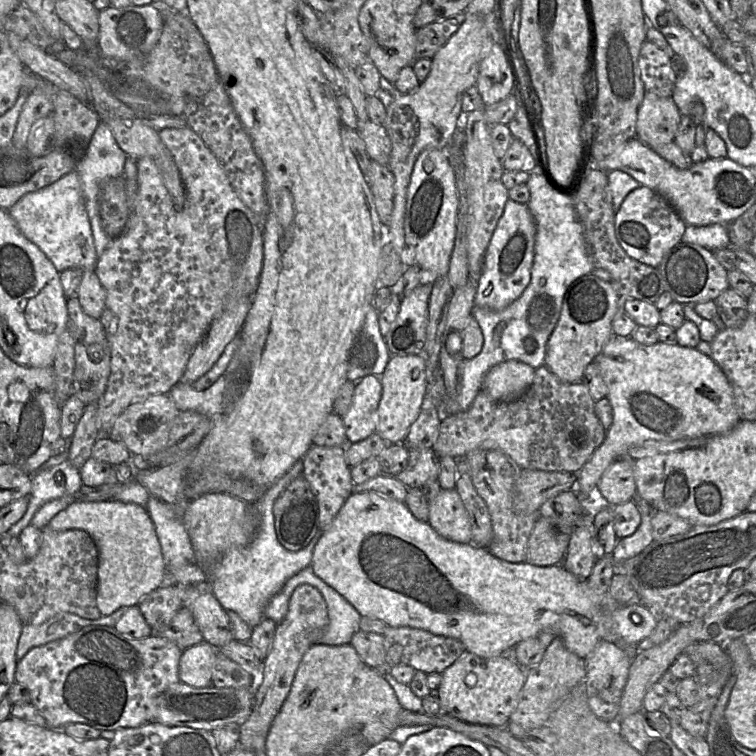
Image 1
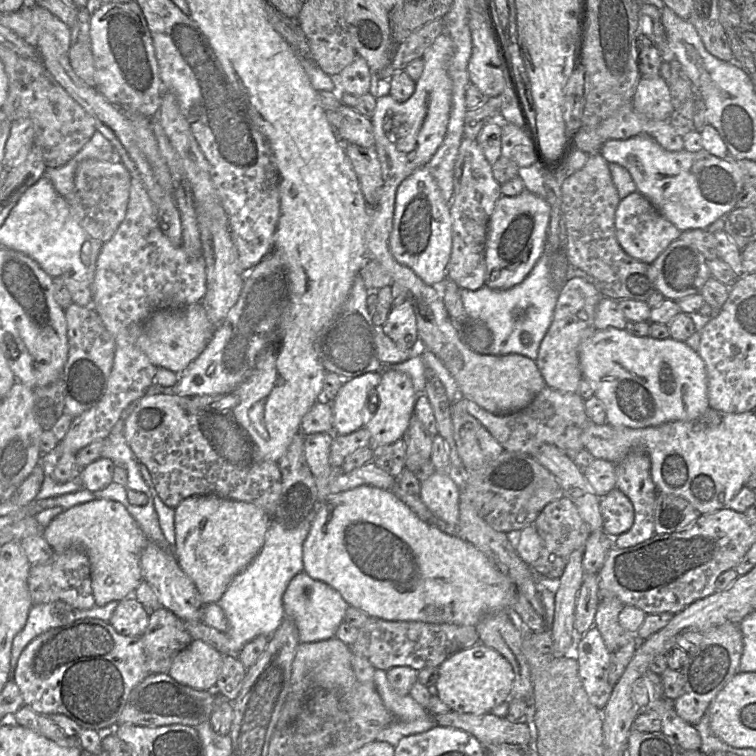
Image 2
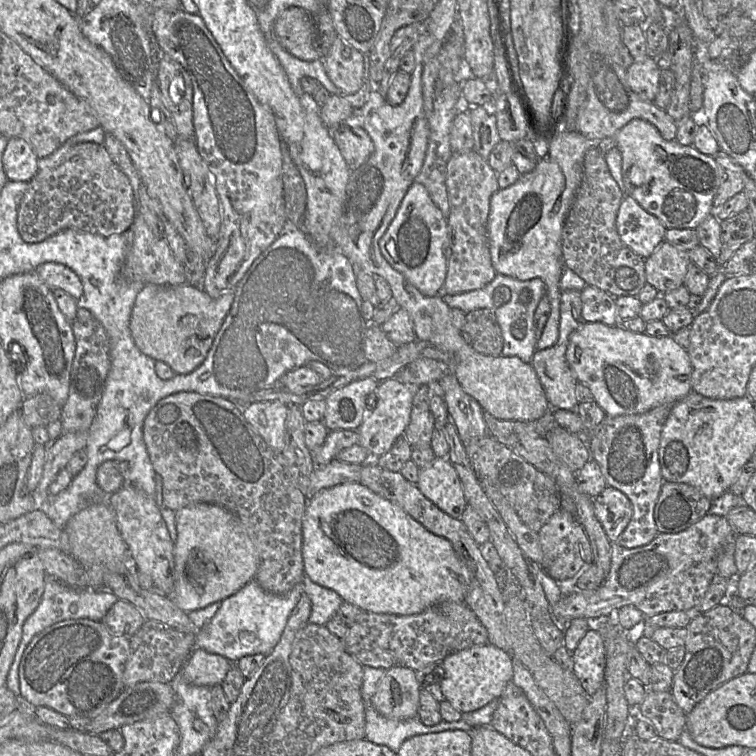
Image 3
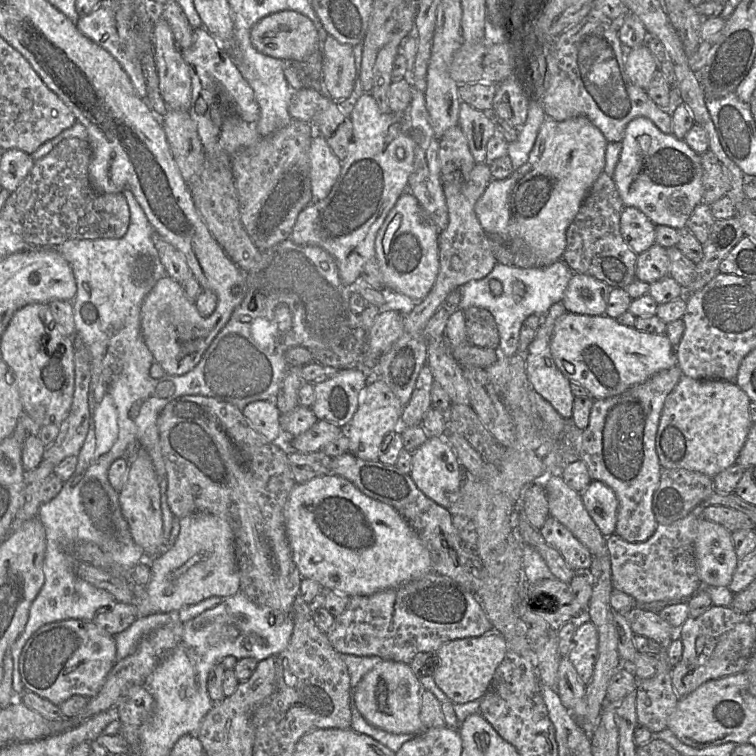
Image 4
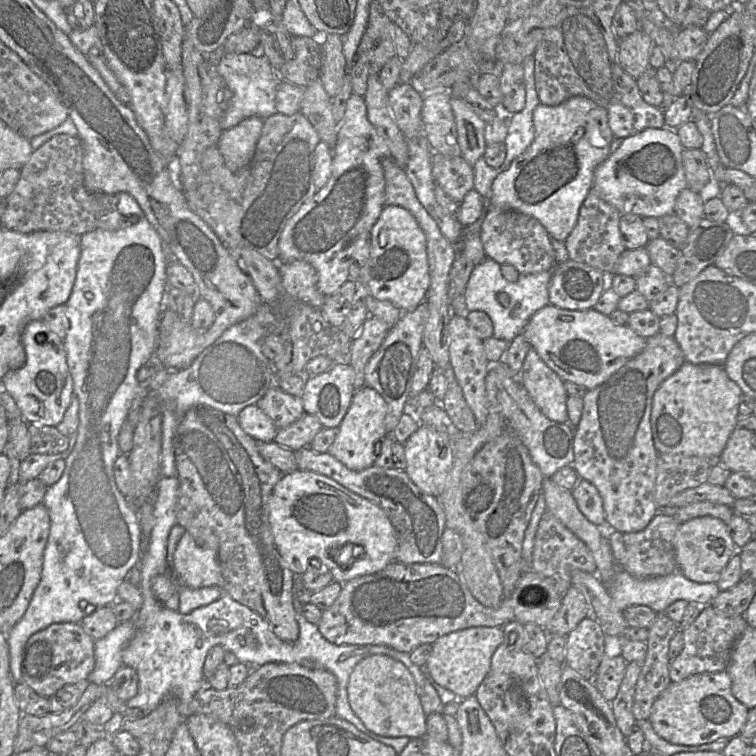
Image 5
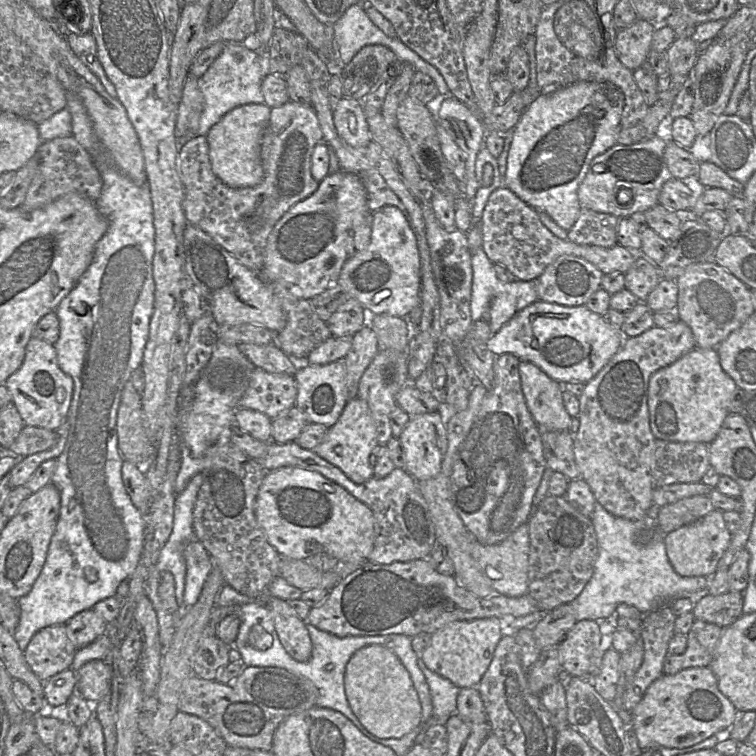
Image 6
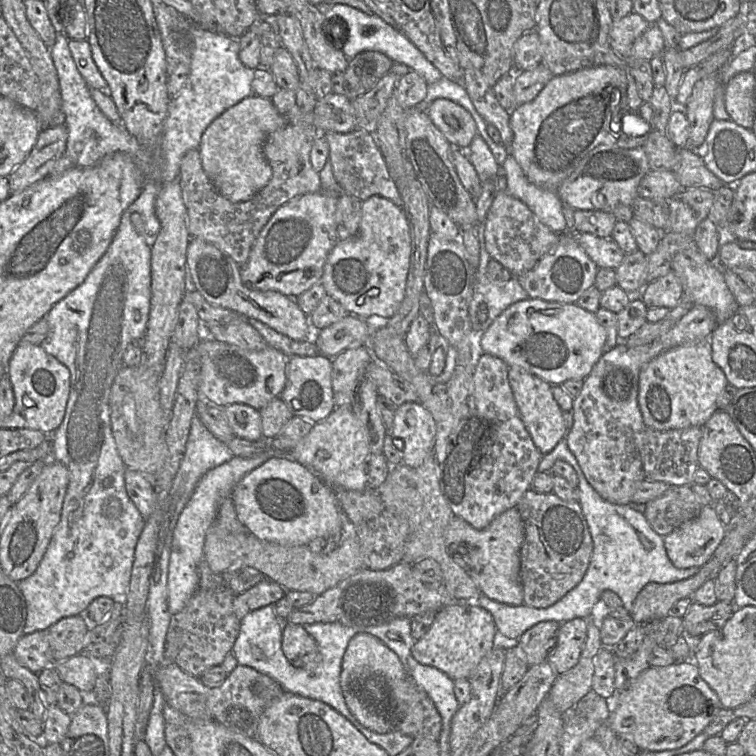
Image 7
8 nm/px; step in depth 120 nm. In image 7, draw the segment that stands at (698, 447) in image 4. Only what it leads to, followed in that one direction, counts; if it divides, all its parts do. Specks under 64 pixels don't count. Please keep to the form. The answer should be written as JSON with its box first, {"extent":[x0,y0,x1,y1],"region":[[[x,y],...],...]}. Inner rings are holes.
{"extent":[638,339,728,431],"region":[[[710,339],[661,353],[644,365],[639,374],[638,403],[646,427],[660,431],[702,427],[718,409],[717,398],[728,383],[712,359]]]}

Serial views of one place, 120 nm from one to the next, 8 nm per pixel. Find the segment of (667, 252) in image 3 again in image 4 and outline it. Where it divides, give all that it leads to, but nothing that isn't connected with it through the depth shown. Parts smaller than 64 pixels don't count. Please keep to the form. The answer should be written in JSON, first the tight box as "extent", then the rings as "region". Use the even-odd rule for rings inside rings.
{"extent":[636,244,670,284],"region":[[[654,244],[637,256],[636,278],[648,284],[669,276],[670,260],[666,248]]]}

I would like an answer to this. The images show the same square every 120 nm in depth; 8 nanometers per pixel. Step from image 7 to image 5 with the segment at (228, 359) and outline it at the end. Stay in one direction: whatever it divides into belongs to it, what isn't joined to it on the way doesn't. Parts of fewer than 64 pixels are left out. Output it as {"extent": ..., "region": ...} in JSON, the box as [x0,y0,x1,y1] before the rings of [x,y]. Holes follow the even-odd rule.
{"extent":[256,385,304,428],"region":[[[277,385],[271,387],[256,403],[278,428],[285,428],[304,414],[302,398],[284,392]]]}

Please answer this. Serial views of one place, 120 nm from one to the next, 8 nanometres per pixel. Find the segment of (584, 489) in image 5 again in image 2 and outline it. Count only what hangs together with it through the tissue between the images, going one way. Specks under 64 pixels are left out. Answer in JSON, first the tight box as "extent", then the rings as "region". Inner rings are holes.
{"extent":[600,489,635,539],"region":[[[613,489],[600,499],[603,530],[613,539],[628,532],[634,524],[635,512],[629,498]]]}

